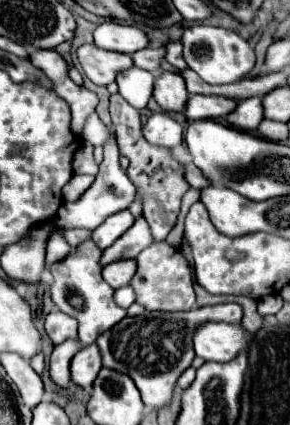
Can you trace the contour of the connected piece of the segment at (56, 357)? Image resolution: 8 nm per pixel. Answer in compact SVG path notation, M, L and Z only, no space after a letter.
M64 341L54 347L54 351L50 355L48 371L50 371L50 379L58 387L70 385L70 359L76 355L78 349L80 349L78 341Z

